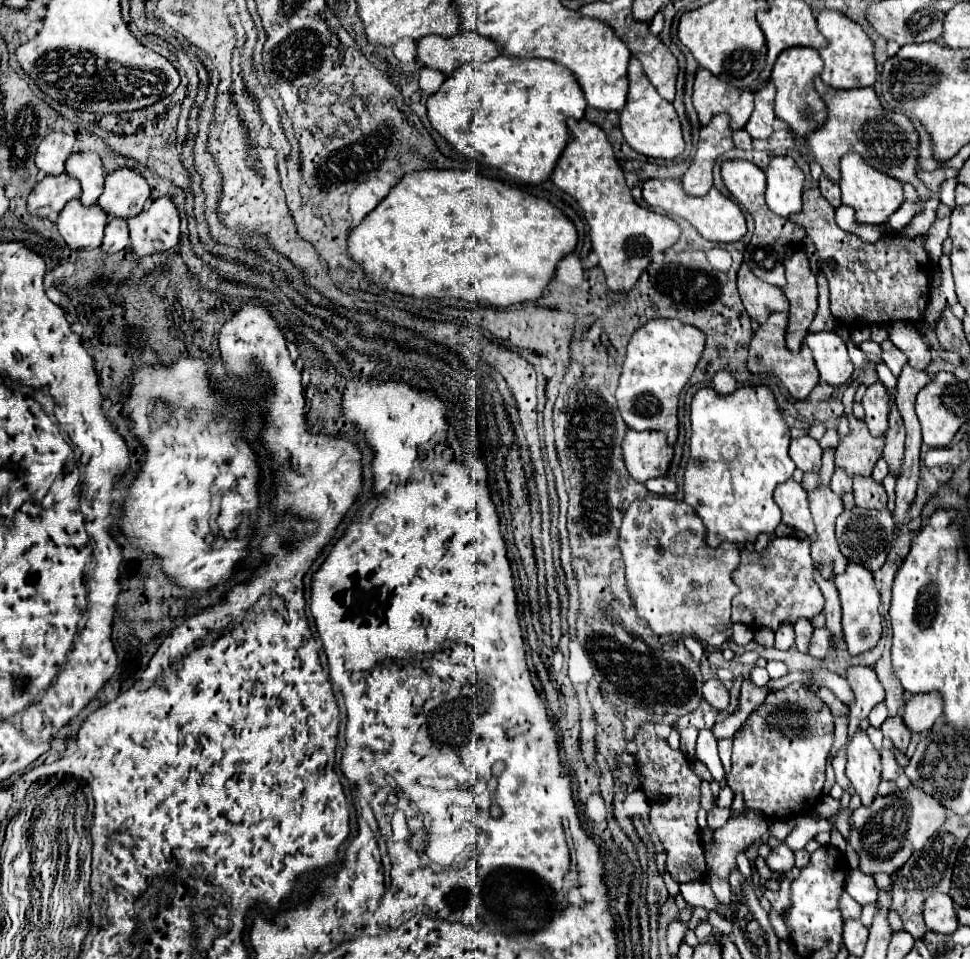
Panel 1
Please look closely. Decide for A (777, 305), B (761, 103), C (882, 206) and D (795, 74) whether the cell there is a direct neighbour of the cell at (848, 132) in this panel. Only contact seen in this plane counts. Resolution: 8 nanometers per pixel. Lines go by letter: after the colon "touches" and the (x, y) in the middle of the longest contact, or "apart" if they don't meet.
A: apart
B: apart
C: touches (867, 164)
D: touches (822, 101)

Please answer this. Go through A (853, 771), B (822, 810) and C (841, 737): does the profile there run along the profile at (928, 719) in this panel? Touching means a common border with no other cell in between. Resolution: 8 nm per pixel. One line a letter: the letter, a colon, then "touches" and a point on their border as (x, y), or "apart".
A: apart
B: apart
C: apart

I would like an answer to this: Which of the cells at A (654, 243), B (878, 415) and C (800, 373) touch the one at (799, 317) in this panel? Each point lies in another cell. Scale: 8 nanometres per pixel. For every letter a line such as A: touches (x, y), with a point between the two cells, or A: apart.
A: apart
B: apart
C: touches (784, 338)

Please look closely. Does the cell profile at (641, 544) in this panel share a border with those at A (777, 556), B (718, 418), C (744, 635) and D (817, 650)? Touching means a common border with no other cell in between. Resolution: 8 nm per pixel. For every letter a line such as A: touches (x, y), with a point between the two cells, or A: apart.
A: touches (736, 585)
B: touches (695, 512)
C: touches (732, 630)
D: apart

